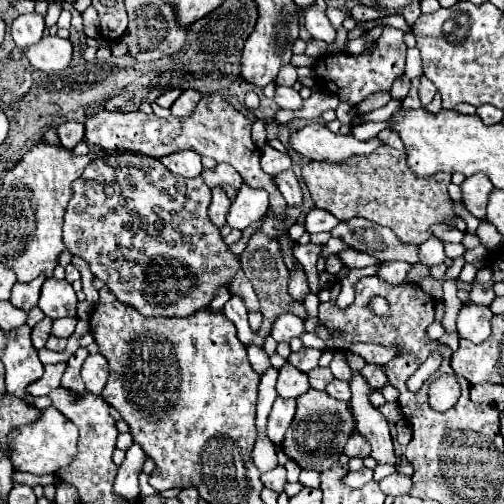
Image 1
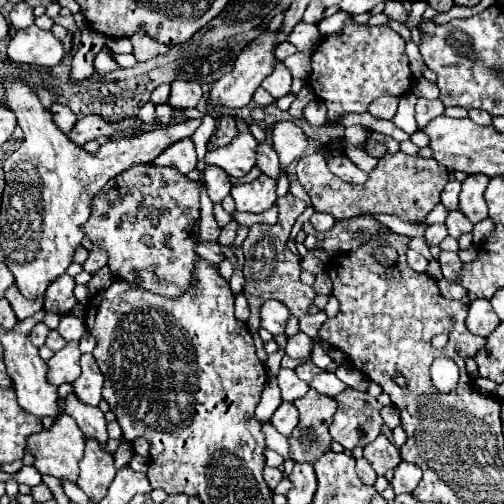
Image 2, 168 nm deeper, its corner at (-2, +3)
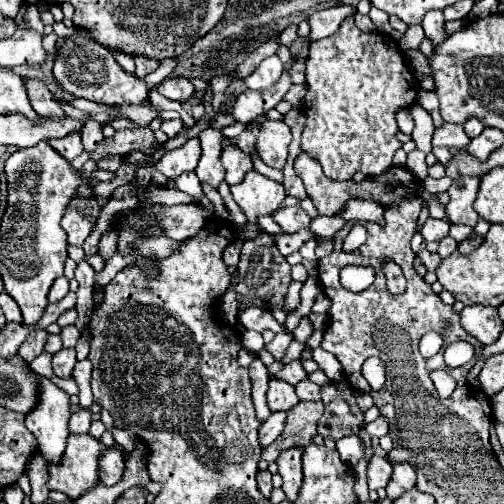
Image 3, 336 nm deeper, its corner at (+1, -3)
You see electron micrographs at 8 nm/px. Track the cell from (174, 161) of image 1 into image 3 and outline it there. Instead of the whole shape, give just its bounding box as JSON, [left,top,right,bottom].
[155,138,201,180]

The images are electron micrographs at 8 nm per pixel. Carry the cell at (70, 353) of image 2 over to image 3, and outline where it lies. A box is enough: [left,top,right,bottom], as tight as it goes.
[53,348,75,378]

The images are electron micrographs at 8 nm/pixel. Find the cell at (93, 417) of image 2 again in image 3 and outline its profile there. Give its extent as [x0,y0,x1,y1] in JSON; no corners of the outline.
[99,448,125,486]

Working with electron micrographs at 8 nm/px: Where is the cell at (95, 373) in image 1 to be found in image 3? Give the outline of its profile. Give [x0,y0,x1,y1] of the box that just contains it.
[69,408,91,434]

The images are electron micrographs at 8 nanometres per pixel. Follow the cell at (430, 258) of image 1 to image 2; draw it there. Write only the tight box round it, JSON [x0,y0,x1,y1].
[424,224,448,246]

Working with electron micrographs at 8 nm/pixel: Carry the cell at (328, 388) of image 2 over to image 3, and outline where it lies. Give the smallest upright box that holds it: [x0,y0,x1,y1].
[295,380,321,400]

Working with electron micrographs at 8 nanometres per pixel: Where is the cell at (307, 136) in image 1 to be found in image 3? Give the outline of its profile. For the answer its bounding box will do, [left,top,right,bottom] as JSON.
[255,120,291,170]

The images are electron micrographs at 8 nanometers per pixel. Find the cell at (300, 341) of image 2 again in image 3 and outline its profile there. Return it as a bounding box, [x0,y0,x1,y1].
[265,332,293,360]

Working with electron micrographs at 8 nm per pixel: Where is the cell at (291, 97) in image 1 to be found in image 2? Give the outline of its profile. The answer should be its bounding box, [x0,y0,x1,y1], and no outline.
[262,62,292,100]

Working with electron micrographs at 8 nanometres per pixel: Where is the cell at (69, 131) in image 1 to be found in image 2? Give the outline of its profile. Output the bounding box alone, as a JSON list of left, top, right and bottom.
[50,102,78,134]

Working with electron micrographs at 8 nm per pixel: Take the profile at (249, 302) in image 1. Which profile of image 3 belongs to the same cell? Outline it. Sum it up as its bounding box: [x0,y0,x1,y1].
[231,170,287,222]

